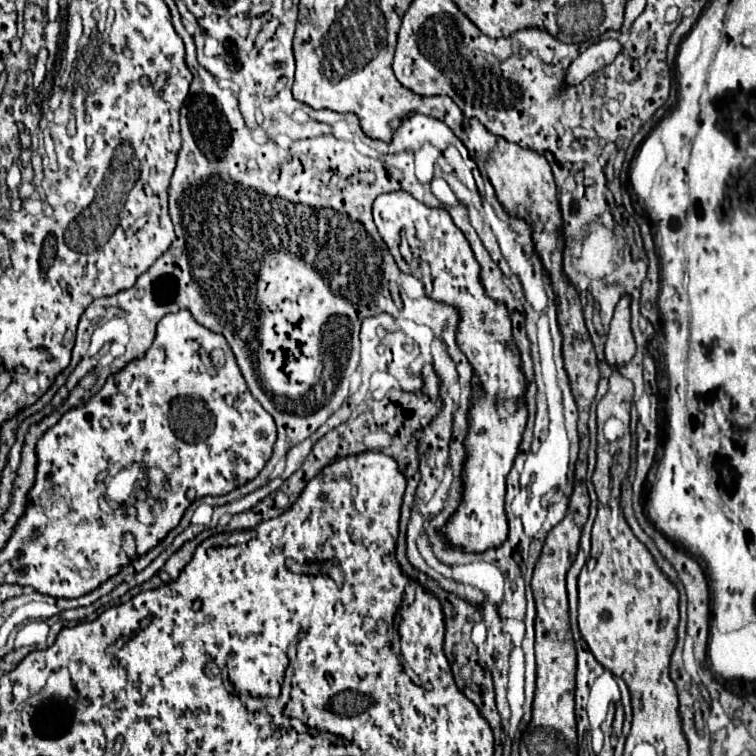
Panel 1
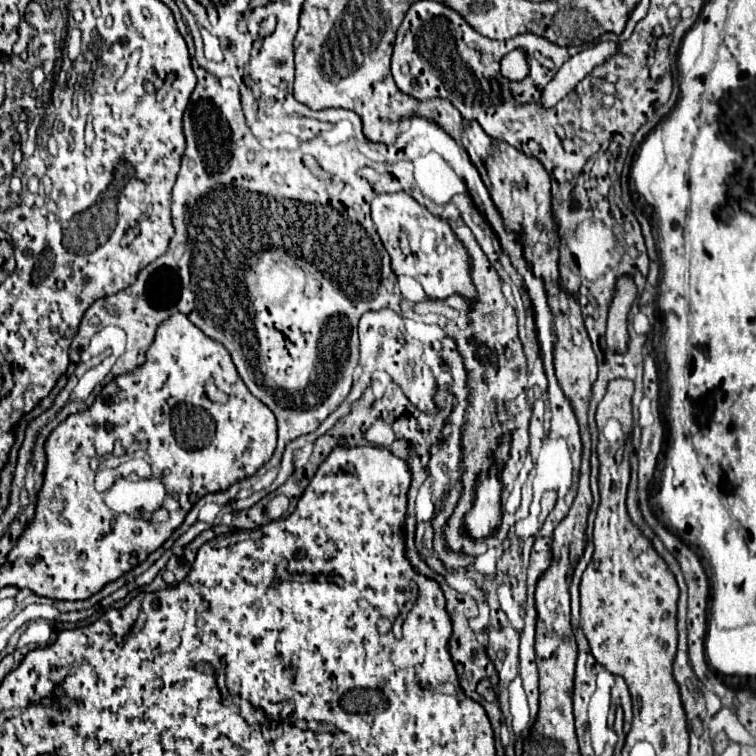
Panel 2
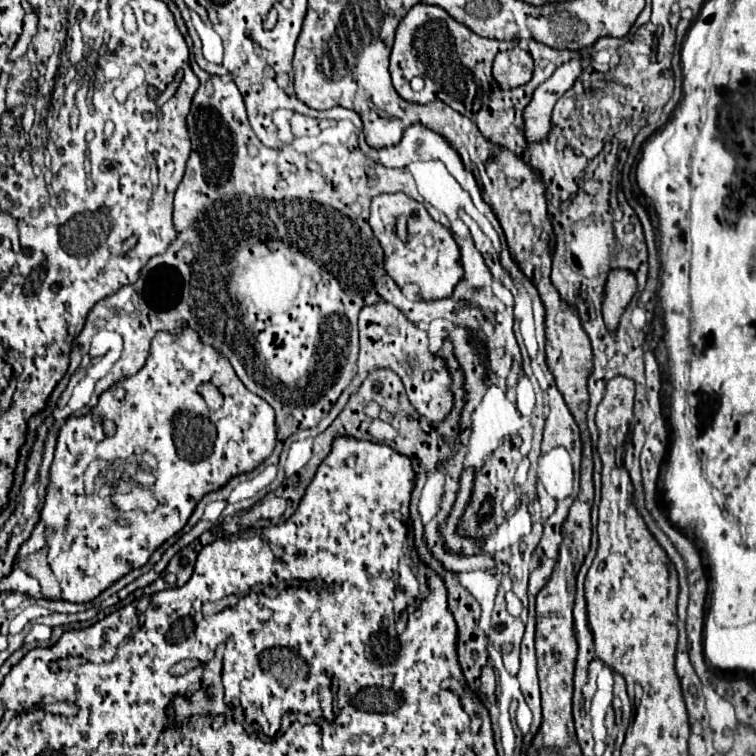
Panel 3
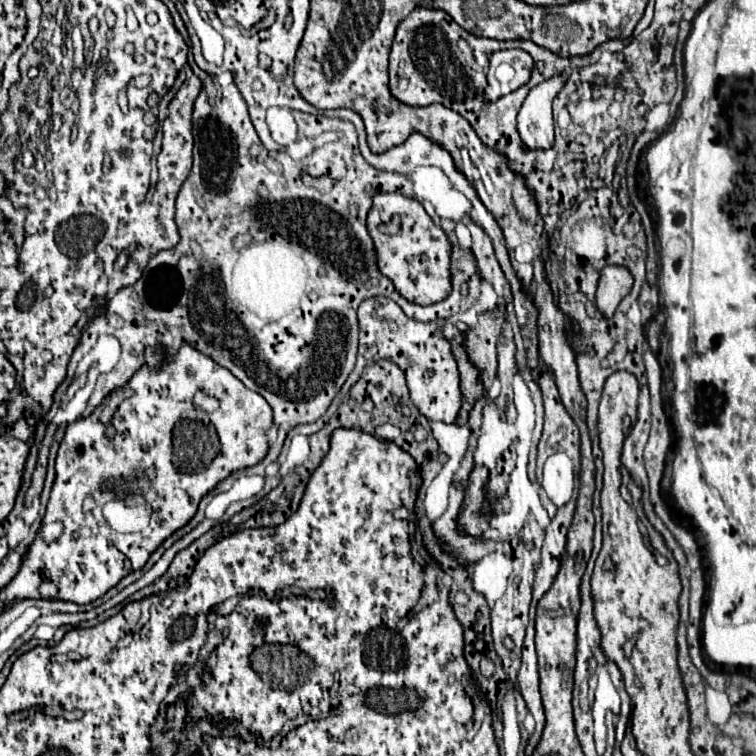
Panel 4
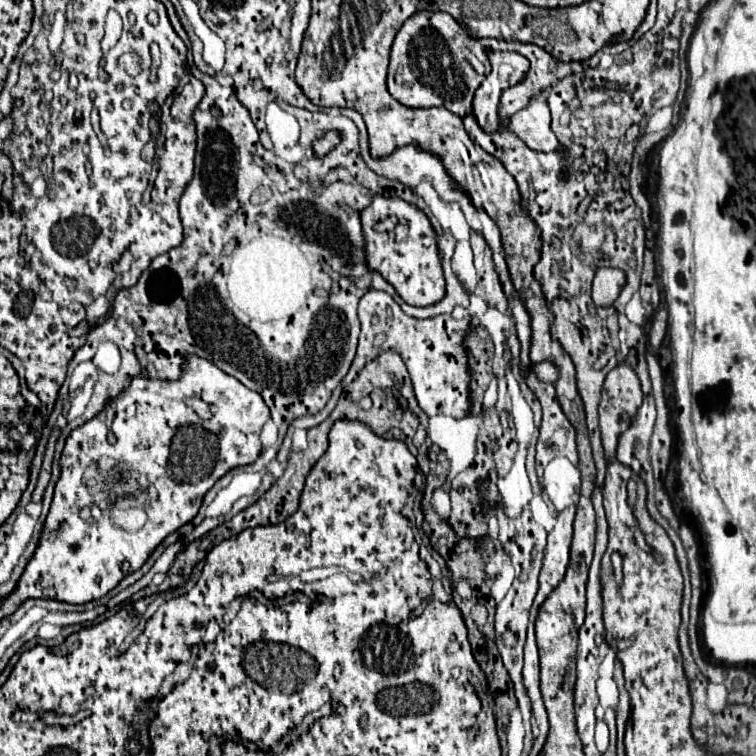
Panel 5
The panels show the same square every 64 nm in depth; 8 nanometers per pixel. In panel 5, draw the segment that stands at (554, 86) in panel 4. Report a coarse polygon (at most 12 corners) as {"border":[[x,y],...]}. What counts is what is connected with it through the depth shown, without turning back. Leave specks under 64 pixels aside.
{"border":[[538,100],[510,116],[508,130],[538,152],[566,152]]}

